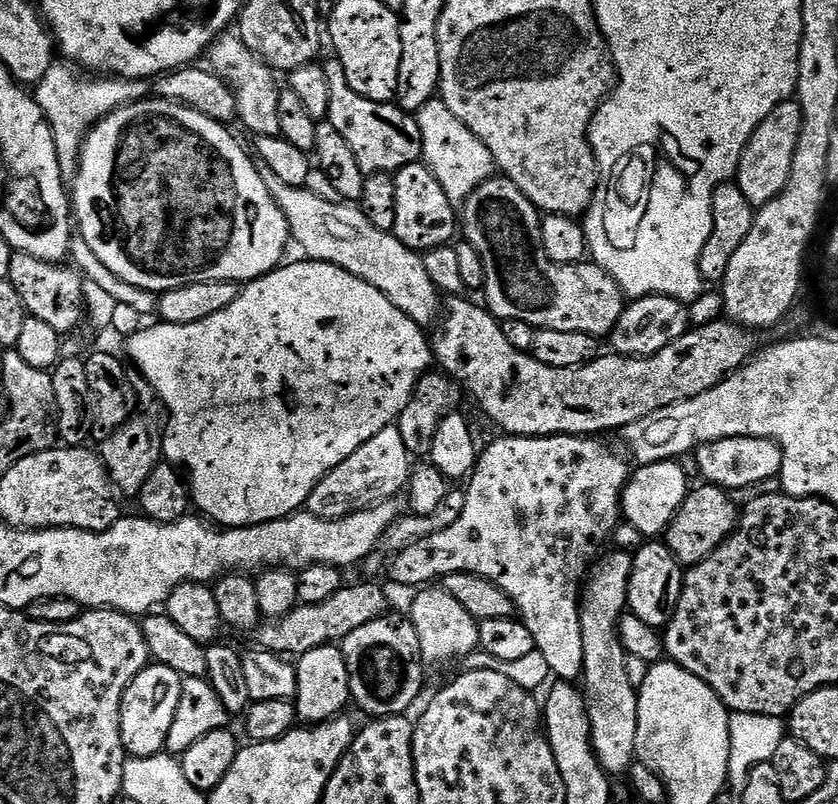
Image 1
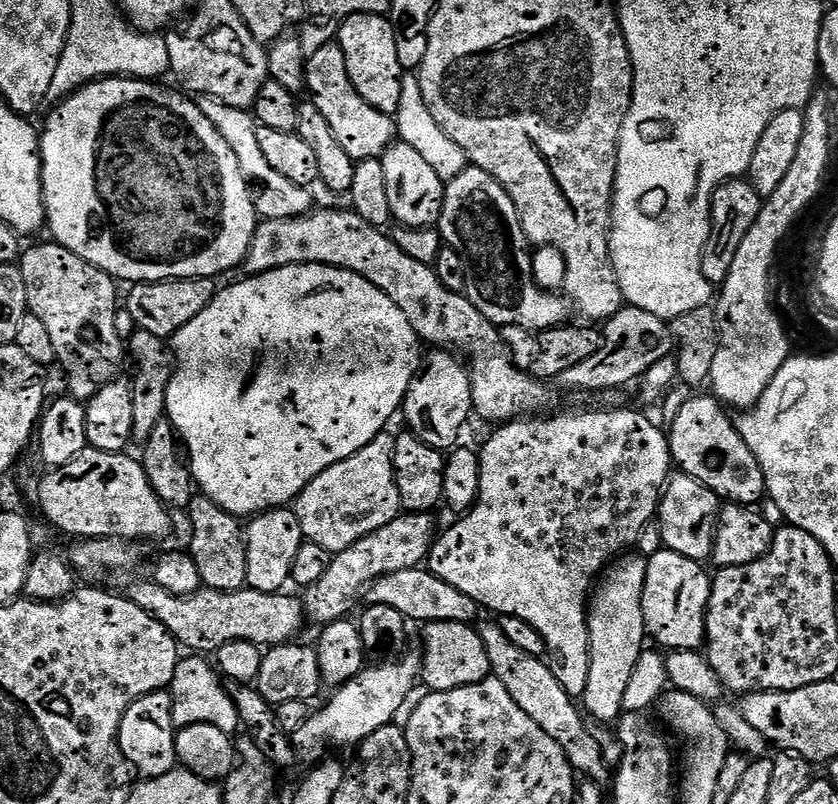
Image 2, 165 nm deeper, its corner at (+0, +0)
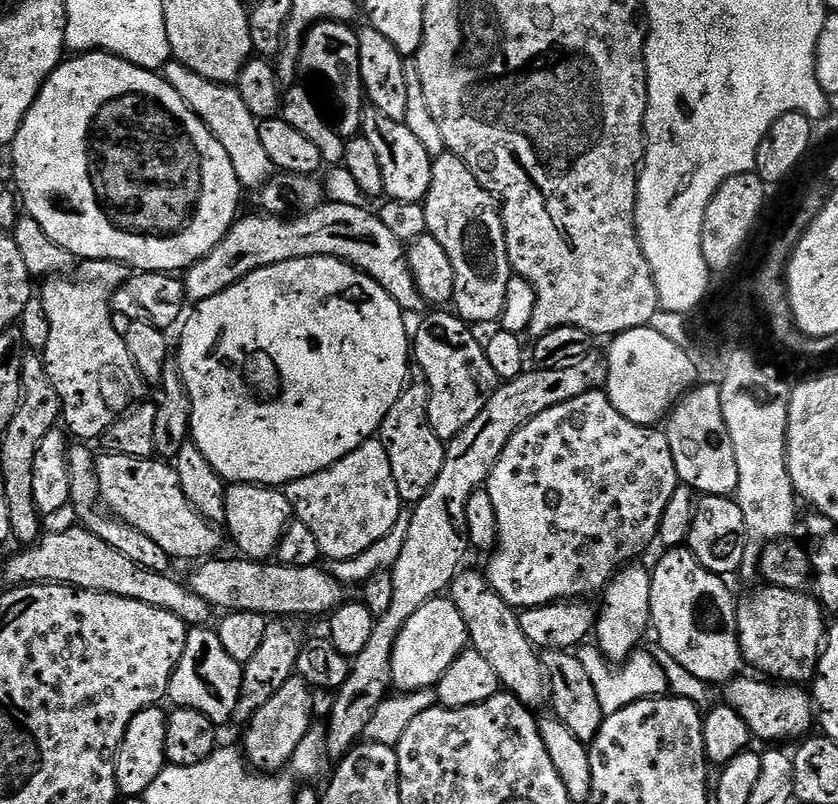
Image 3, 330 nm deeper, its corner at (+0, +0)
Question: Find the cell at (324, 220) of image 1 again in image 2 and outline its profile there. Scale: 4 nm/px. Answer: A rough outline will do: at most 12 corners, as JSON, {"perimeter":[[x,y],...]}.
{"perimeter":[[200,96],[202,114],[234,150],[257,217],[313,211],[309,189],[262,155],[251,111]]}

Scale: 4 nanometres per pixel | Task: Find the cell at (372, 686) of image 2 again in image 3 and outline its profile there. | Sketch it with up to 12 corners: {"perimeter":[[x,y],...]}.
{"perimeter":[[447,595],[402,626],[392,655],[397,693],[435,689],[469,644]]}

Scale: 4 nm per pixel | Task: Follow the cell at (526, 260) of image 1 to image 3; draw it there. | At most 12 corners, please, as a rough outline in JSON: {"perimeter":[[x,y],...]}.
{"perimeter":[[453,152],[422,201],[455,315],[499,321],[513,278],[496,197]]}

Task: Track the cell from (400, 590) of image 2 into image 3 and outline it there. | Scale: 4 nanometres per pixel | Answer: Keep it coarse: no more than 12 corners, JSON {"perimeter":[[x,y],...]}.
{"perimeter":[[197,563],[215,609],[269,618],[331,613],[345,585],[320,566]]}

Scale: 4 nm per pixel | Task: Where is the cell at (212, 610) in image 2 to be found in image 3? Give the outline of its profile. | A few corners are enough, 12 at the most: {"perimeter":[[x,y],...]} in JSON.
{"perimeter":[[75,526],[4,564],[8,586],[69,584],[146,602],[189,626],[214,608]]}

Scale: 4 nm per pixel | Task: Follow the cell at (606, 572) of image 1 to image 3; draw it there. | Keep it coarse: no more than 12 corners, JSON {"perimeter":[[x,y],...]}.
{"perimeter":[[626,566],[603,591],[596,643],[620,664],[651,625],[646,567]]}

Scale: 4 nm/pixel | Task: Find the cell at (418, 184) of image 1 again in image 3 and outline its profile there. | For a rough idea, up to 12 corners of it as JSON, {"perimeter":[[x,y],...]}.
{"perimeter":[[365,107],[384,196],[422,202],[434,157],[402,120]]}

